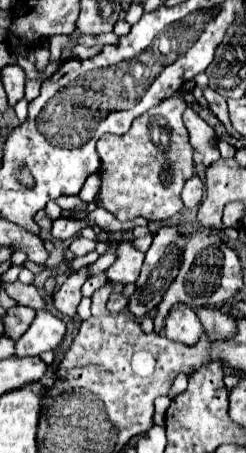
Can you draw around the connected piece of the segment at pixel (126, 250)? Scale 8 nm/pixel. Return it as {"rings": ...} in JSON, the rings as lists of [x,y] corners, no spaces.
{"rings":[[[120,242],[116,248],[116,260],[106,270],[106,278],[110,282],[120,284],[134,283],[139,277],[145,254],[134,250],[130,242]]]}

